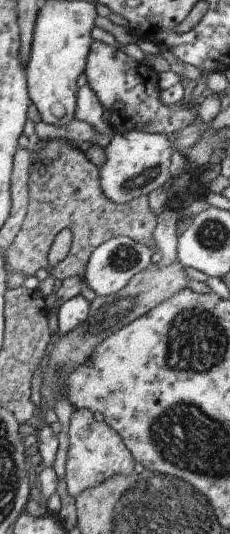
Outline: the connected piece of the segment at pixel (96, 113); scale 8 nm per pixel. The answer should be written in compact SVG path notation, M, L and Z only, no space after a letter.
M82 85L76 90L75 120L83 120L93 125L97 133L111 136L113 130L109 128L112 121L103 120L103 109L95 93L89 85Z

